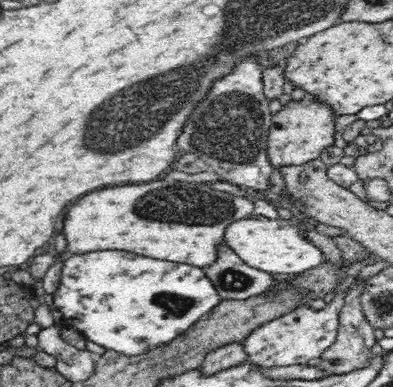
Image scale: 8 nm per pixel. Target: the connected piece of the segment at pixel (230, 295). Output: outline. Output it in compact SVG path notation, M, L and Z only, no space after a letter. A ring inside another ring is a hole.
M223 245L217 250L220 251L217 261L203 270L211 283L215 284L217 293L222 299L249 299L251 295L261 295L261 293L273 291L277 287L279 281L273 277L273 274L247 265L235 252L231 251L229 246Z

